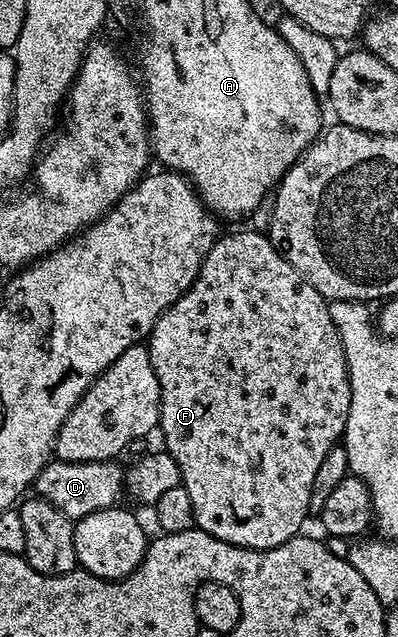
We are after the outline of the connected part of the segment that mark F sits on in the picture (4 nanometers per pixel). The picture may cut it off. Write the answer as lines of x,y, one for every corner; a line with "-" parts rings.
263,232
228,233
225,237
224,234
217,236
215,243
210,247
210,251
204,256
204,262
200,264
200,270
194,279
194,283
158,318
154,323
151,333
146,338
150,363
154,363
154,375
158,375
158,387
160,388
160,423
158,433
164,436
163,448
172,456
174,463
178,463
180,483
184,486
186,495
190,495
190,503
194,503
195,528
214,535
214,539
222,539
226,543
237,545
238,547
246,547
247,549
269,549
270,547
278,547
282,543
286,543
291,537
297,536
303,530
300,528
303,527
304,520
309,520
310,514
308,508
310,507
310,491
314,483
314,475
318,475
318,467
322,467
322,459
326,459
328,452
344,436
346,419
350,411
350,395
352,394
350,391
350,379
348,378
348,364
346,363
344,348
342,347
342,339
334,327
334,319
330,319
328,306
329,302
322,294
314,291
314,287
310,287
310,283
306,283
306,279
302,275
298,275
298,271
294,271
292,264
272,246
272,242
268,240

